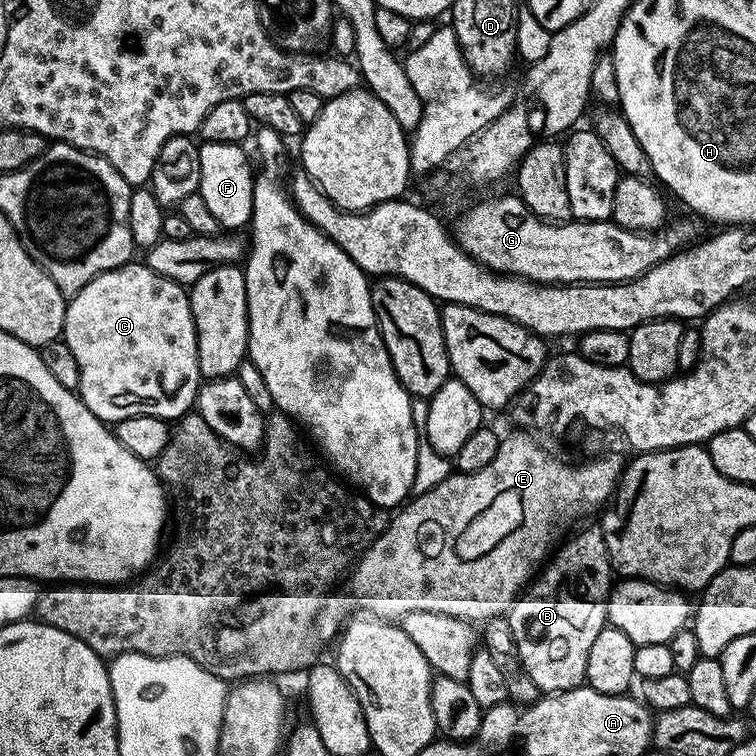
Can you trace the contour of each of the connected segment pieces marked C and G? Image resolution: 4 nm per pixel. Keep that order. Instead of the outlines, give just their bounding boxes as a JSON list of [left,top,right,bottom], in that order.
[[62,263,202,426],[454,195,692,286]]

